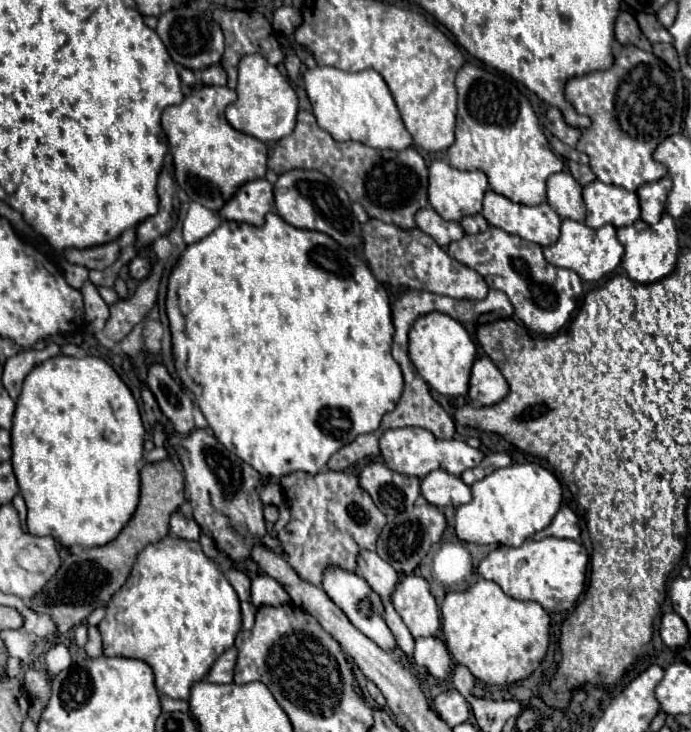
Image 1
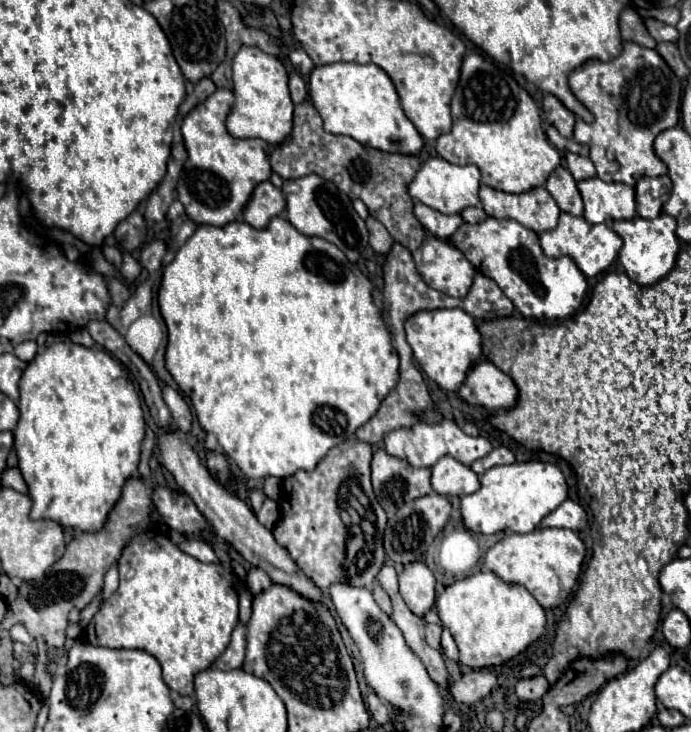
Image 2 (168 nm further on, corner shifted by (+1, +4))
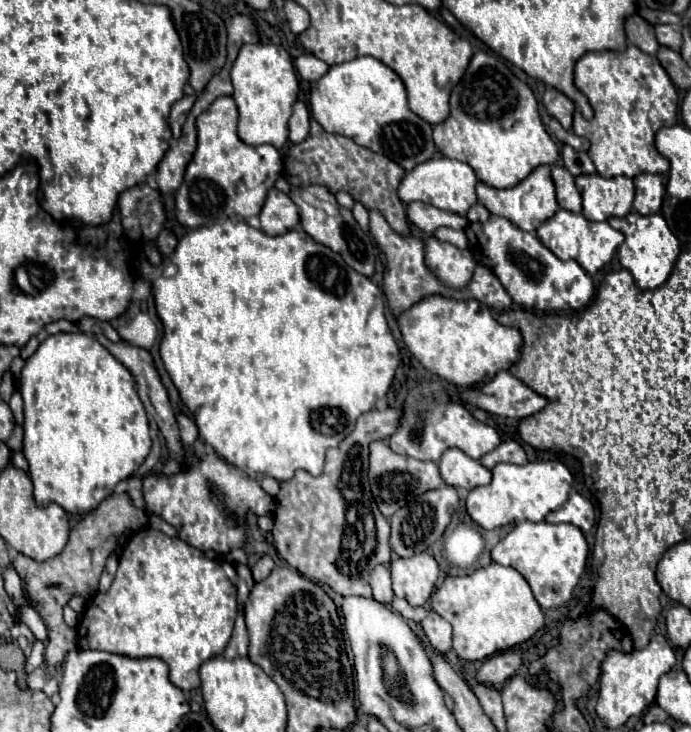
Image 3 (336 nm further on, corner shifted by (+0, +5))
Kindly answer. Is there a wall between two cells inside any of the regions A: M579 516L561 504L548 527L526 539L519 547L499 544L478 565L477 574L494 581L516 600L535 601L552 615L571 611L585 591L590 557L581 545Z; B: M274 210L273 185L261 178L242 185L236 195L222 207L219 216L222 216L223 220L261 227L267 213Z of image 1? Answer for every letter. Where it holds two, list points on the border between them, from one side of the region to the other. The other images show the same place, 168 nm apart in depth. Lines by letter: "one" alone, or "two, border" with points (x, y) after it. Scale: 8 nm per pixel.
A: two, border (532, 538), (541, 539), (546, 536), (555, 536), (559, 538), (572, 538), (579, 541)
B: one

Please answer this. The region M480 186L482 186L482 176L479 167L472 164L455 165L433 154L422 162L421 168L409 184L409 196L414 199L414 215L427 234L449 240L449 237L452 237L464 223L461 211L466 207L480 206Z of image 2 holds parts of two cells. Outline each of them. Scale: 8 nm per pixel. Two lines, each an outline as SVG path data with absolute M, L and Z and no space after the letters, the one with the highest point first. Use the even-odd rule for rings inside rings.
M433 154L422 162L421 168L409 184L409 196L414 202L420 201L443 215L461 214L466 207L480 206L480 186L482 186L482 176L479 167L472 164L455 165Z
M420 201L414 202L414 215L427 234L433 234L434 237L443 240L449 240L464 223L461 214L443 215Z

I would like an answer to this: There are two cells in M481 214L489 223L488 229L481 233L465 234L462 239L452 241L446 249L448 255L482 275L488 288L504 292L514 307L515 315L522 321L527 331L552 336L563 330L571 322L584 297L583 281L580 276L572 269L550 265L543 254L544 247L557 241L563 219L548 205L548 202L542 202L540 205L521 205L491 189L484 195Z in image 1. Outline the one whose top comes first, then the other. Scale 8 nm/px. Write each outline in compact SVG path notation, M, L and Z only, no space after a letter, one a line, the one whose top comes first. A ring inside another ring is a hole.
M491 189L487 190L484 195L481 214L488 221L489 226L499 227L499 229L518 235L522 239L538 243L543 248L557 241L563 221L560 215L548 205L548 202L542 202L540 205L521 205L510 201L504 195L495 193Z
M488 226L488 229L481 233L465 234L462 239L448 244L446 250L452 259L471 267L482 275L488 288L504 292L514 307L515 315L522 321L523 327L531 333L548 336L557 334L571 322L571 318L582 303L584 297L582 292L583 281L575 271L550 265L544 257L543 247L538 243L522 239L522 237L503 231L499 227Z

